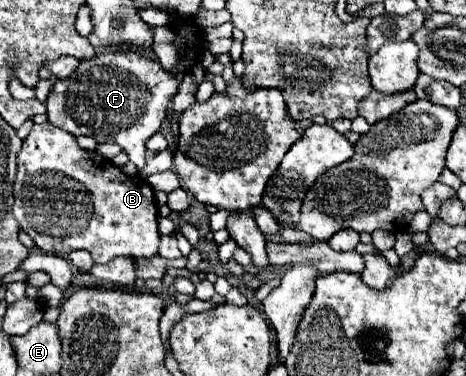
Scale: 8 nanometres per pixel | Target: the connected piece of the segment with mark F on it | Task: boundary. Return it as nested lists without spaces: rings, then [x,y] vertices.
[[[179,19],[175,23],[175,35],[177,35],[177,73],[171,73],[163,69],[157,57],[149,49],[135,47],[135,45],[117,45],[115,51],[105,51],[107,55],[95,55],[93,59],[83,59],[79,67],[73,71],[73,75],[55,81],[45,105],[47,105],[47,121],[55,127],[61,127],[75,137],[89,135],[97,143],[117,143],[123,147],[123,151],[129,155],[129,161],[137,165],[139,173],[145,165],[145,153],[147,153],[147,141],[153,133],[159,131],[159,125],[167,117],[167,107],[175,93],[179,91],[185,73],[199,61],[201,55],[201,41],[203,41],[203,29],[193,23],[193,19]]]

